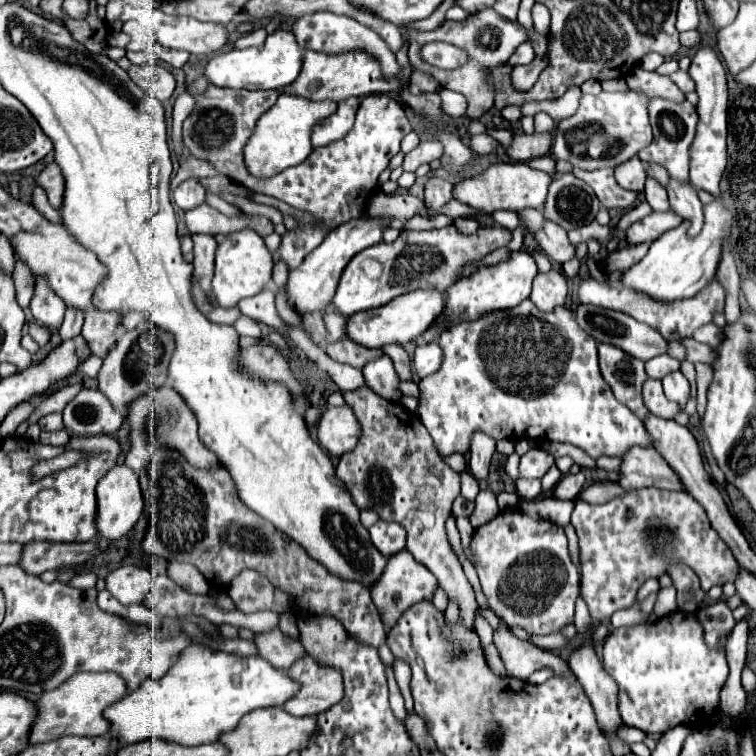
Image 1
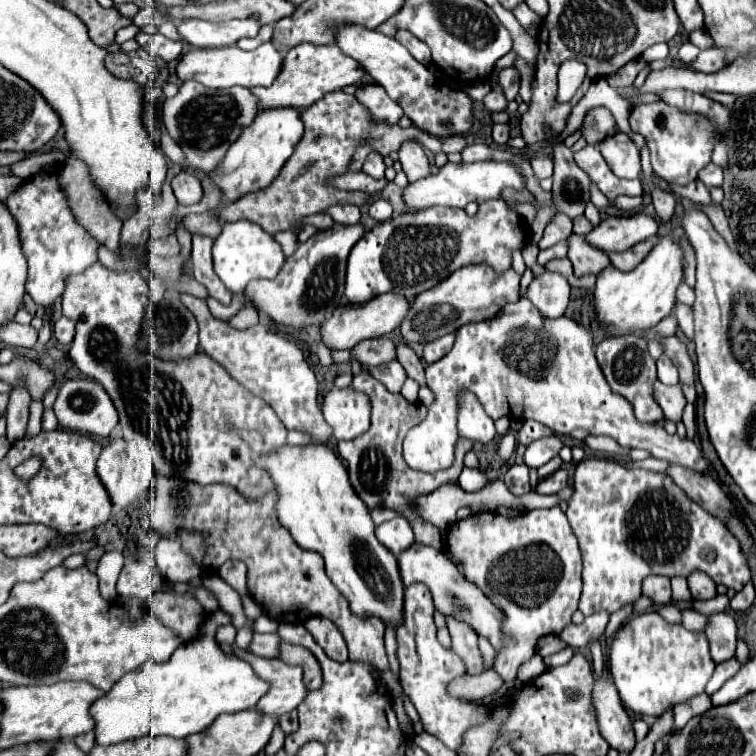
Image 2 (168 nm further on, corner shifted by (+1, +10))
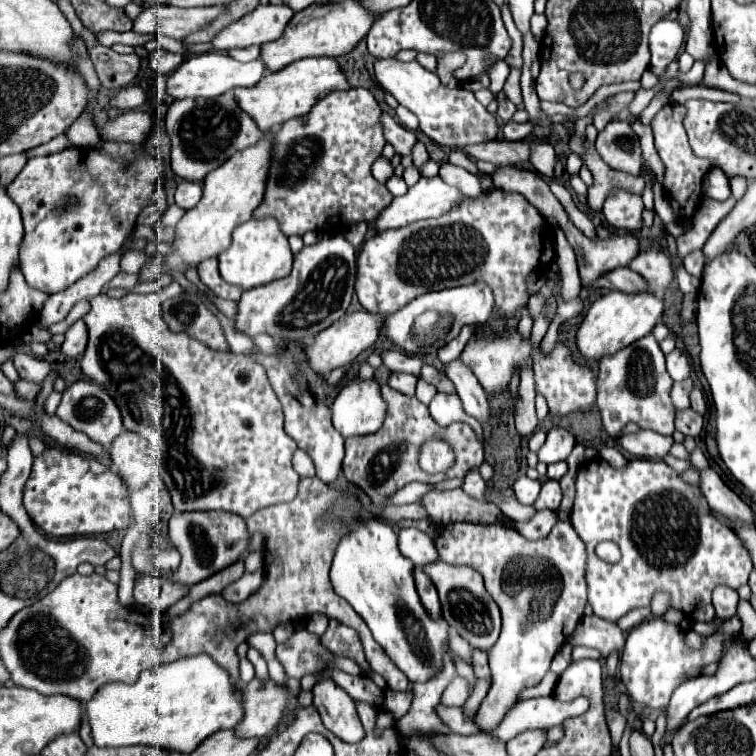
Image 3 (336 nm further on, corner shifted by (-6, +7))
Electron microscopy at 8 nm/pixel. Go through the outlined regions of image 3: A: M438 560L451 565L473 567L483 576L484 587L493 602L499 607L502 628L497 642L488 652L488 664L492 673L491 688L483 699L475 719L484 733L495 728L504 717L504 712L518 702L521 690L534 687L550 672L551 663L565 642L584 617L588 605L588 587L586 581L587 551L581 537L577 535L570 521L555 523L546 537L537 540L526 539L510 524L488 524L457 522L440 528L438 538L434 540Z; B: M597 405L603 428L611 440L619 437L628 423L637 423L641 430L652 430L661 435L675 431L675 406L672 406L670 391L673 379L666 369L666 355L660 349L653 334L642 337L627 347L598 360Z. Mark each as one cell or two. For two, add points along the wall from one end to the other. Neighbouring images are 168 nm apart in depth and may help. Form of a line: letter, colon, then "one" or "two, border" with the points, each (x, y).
A: one
B: one

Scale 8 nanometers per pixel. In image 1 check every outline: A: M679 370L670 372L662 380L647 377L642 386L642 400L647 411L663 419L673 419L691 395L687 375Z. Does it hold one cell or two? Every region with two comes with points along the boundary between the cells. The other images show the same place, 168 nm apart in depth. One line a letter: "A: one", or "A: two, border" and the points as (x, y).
A: two, border (662, 380), (661, 384), (664, 395), (682, 408)

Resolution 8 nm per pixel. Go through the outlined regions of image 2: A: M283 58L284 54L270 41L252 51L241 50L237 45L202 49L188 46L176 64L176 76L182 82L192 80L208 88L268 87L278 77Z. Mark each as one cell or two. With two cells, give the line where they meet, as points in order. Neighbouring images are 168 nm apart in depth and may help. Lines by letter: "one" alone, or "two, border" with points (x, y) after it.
A: one

